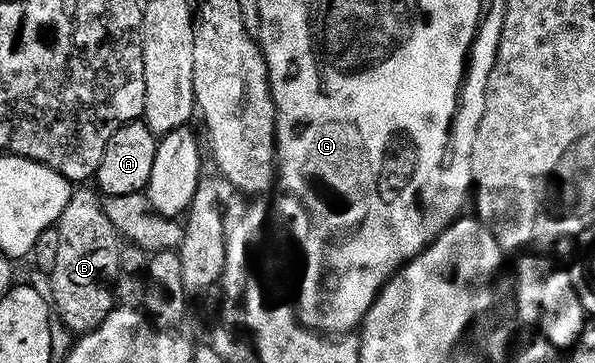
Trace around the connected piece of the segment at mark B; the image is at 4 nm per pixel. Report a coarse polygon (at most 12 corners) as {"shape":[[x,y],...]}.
{"shape":[[96,189],[56,225],[56,317],[77,336],[114,310],[122,239]]}

